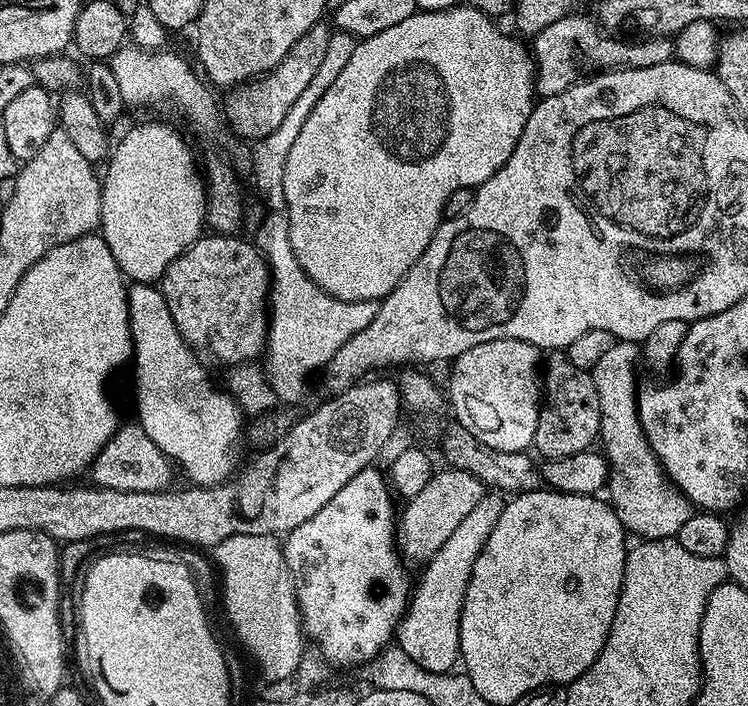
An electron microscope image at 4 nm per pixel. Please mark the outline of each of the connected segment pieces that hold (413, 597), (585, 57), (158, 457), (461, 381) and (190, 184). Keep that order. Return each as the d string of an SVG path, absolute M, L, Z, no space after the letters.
M495 490L485 491L482 502L466 514L466 519L442 542L438 554L423 565L424 573L420 581L415 581L410 592L408 609L394 633L395 643L418 666L428 672L452 672L460 660L460 623L462 622L462 606L466 598L466 586L470 586L470 574L474 570L474 562L478 562L478 554L482 546L486 546L486 538L494 530L498 518L502 518L505 497Z
M576 15L559 18L558 22L551 23L531 41L533 44L530 44L530 51L536 62L536 90L541 97L562 94L562 90L577 83L580 71L584 71L584 74L599 74L617 68L658 66L673 59L674 44L671 39L641 39L633 42L628 38L617 38L605 34L591 15Z
M138 422L121 423L116 435L109 438L102 452L92 462L91 483L97 488L122 490L123 492L162 492L169 487L172 480L173 461L165 456L154 442L150 442L150 434L142 430Z
M498 338L490 342L482 342L466 354L451 361L452 377L448 380L446 396L452 399L452 412L455 423L462 425L478 442L486 442L486 446L494 446L494 450L510 450L522 452L533 447L532 439L538 426L538 414L542 403L542 352L530 342L522 342L514 338Z
M156 120L134 125L117 144L115 141L107 164L100 186L99 235L103 236L110 254L114 254L114 262L118 262L129 281L155 285L170 262L181 256L205 231L208 211L205 177L201 169L200 172L196 169L191 146L170 125Z

